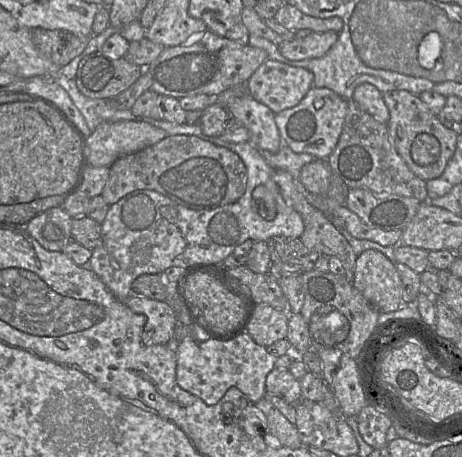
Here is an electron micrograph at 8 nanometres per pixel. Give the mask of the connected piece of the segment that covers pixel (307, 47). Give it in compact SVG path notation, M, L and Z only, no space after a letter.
M333 31L312 32L303 39L282 42L278 47L285 58L300 61L323 57L335 45L337 40L338 33Z

